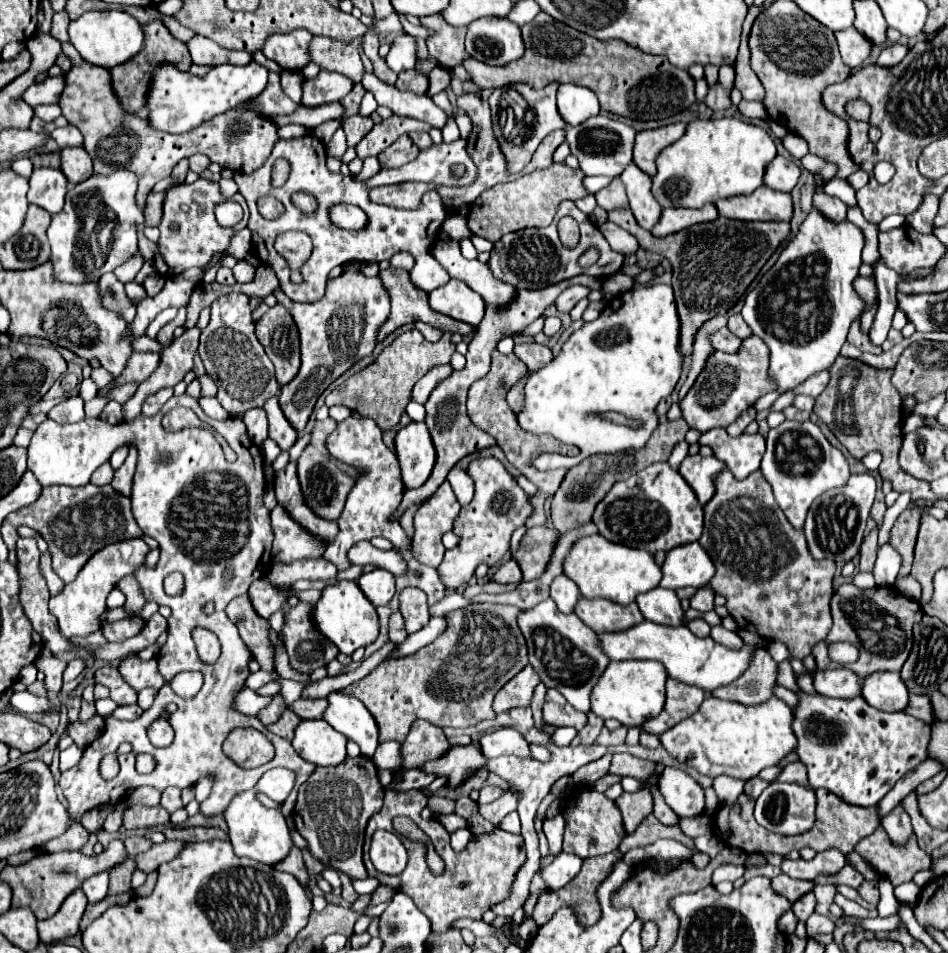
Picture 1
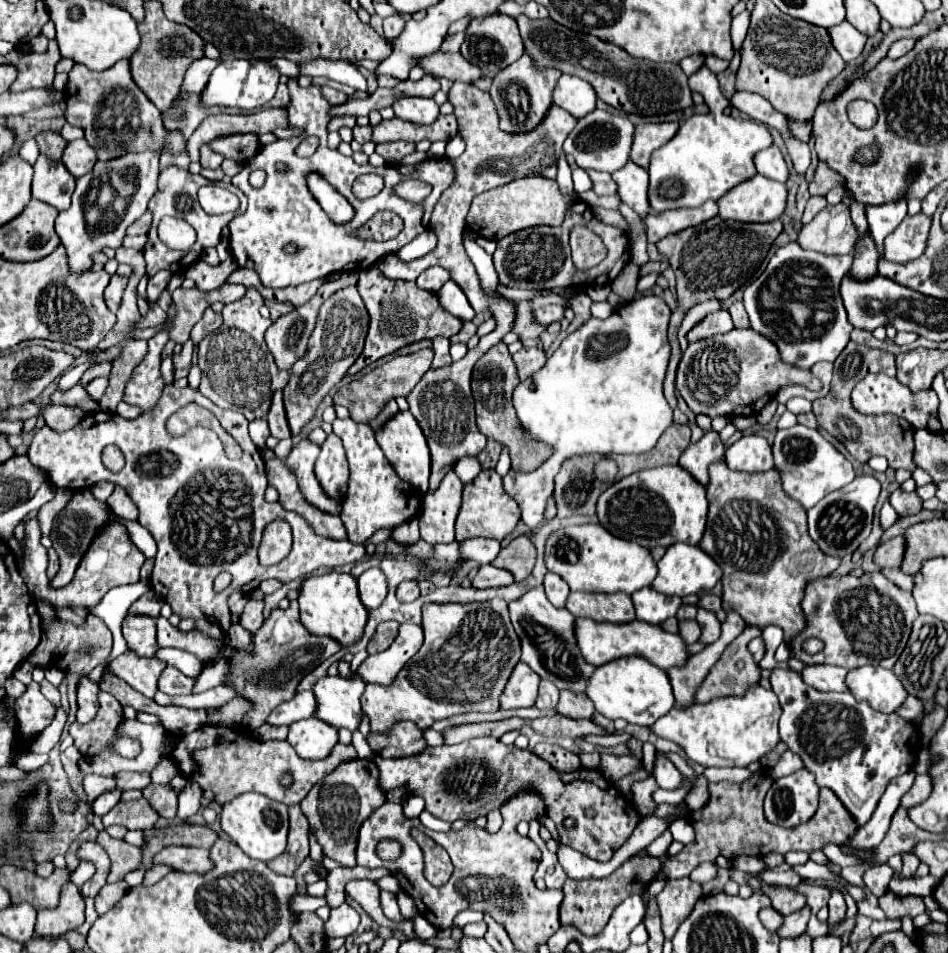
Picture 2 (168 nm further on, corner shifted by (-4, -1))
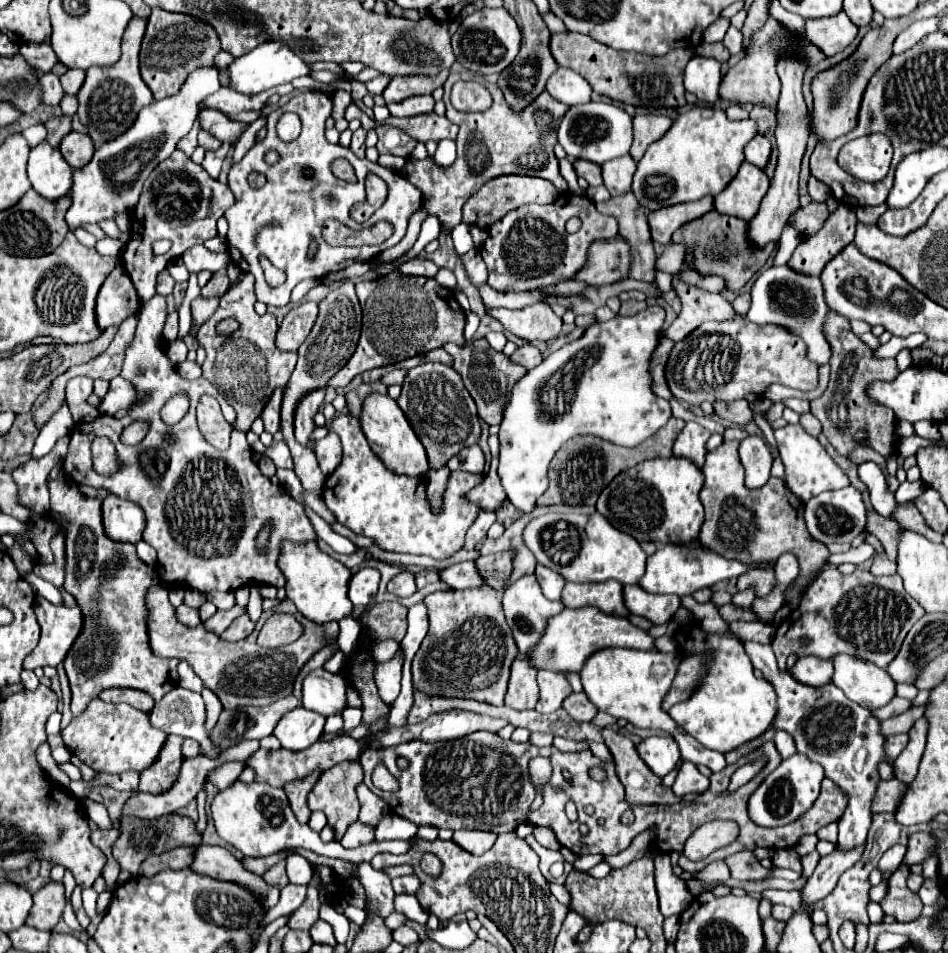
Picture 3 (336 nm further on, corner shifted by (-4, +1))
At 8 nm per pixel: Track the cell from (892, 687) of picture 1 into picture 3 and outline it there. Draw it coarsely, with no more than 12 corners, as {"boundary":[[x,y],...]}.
{"boundary":[[834,655],[832,683],[866,709],[896,695],[892,677],[870,661]]}

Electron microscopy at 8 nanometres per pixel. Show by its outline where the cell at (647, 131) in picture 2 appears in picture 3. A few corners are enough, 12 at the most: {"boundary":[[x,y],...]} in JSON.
{"boundary":[[636,115],[630,155],[638,161],[672,125],[664,115]]}

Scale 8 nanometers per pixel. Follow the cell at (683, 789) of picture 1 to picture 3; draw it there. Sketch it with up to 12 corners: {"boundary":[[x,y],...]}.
{"boundary":[[670,735],[648,737],[636,749],[660,777],[680,761]]}

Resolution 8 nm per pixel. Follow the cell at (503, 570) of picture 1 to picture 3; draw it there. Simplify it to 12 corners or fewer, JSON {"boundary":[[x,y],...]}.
{"boundary":[[474,561],[442,569],[440,581],[452,589],[484,585]]}

